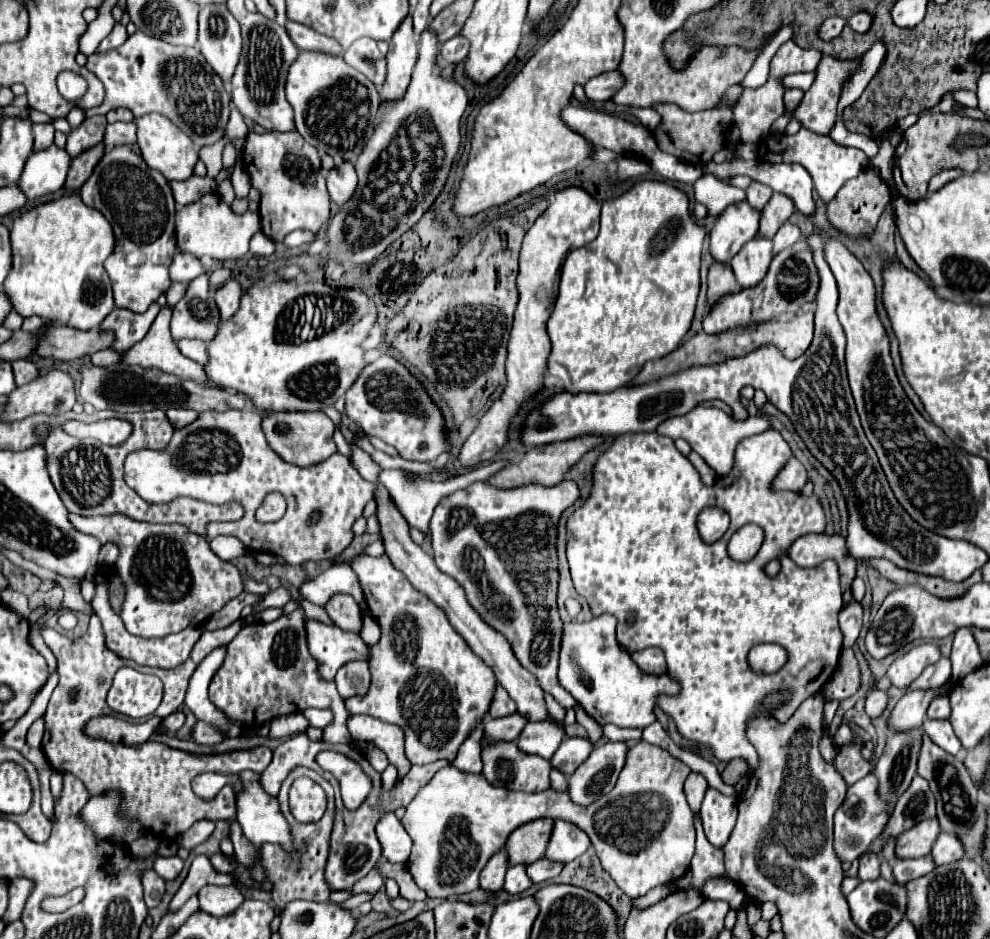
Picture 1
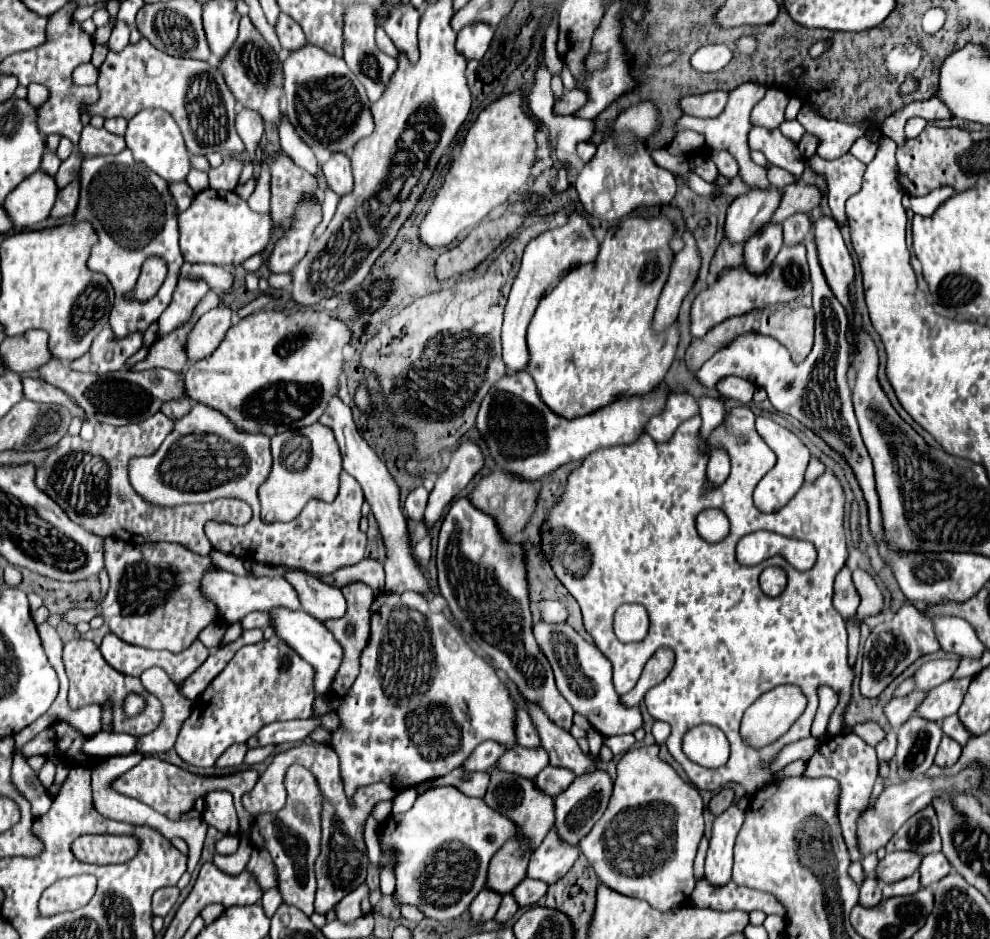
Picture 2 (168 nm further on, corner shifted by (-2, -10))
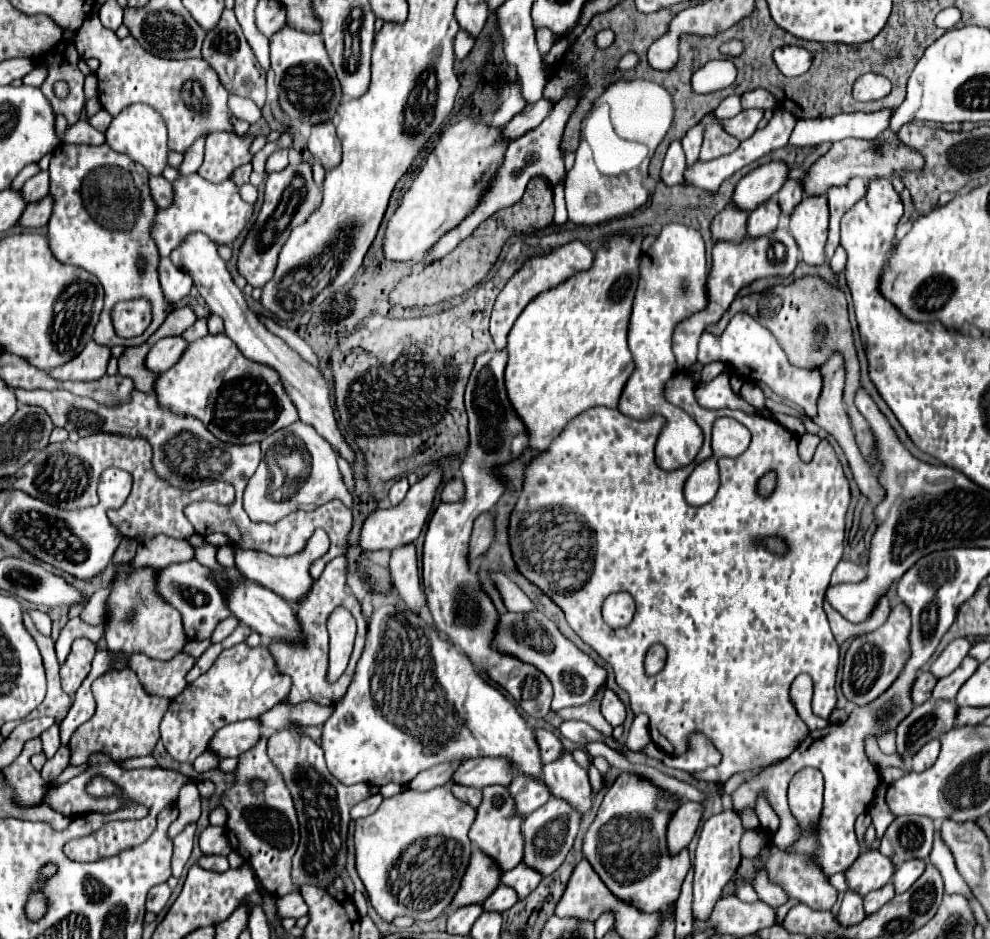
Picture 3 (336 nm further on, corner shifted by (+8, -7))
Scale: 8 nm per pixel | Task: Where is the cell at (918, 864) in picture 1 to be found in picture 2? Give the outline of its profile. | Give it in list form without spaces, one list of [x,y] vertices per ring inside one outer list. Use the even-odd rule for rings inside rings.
[[[914,873],[898,883],[890,883],[890,885],[884,885],[882,891],[884,891],[884,897],[892,897],[892,895],[912,895],[914,891],[920,889],[920,875]]]

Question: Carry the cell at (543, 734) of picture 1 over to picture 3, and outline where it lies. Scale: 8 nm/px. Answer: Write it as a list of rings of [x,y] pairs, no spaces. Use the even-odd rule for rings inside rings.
[[[472,758],[458,768],[454,782],[472,788],[484,788],[490,784],[508,786],[514,778],[514,764],[508,758]]]

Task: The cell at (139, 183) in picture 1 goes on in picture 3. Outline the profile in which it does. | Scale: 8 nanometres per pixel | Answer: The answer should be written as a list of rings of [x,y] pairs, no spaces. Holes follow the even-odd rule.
[[[60,144],[54,152],[52,152],[52,160],[50,160],[50,194],[54,196],[54,212],[52,218],[48,222],[48,240],[50,240],[50,248],[54,252],[54,256],[62,262],[62,264],[72,264],[78,268],[88,270],[90,274],[94,274],[100,284],[104,286],[106,298],[104,298],[104,310],[100,314],[100,322],[96,326],[94,332],[94,340],[102,346],[140,346],[144,344],[162,324],[162,320],[166,318],[172,311],[189,305],[194,312],[198,312],[198,318],[208,314],[206,306],[200,306],[191,295],[183,298],[176,306],[168,308],[164,304],[164,296],[160,290],[160,282],[158,282],[158,248],[156,242],[152,238],[152,228],[154,228],[154,220],[156,220],[156,212],[158,206],[150,194],[148,188],[148,172],[146,168],[142,168],[140,164],[134,164],[128,156],[122,156],[118,152],[114,152],[108,144],[102,146],[76,146],[76,144]],[[136,226],[140,226],[144,230],[144,234],[134,234]],[[144,256],[146,260],[146,270],[144,274],[138,274],[136,268],[136,260]],[[138,298],[146,298],[152,304],[152,324],[146,328],[144,334],[136,336],[136,338],[120,338],[112,326],[112,318],[110,312],[118,302],[124,300],[138,300]]]

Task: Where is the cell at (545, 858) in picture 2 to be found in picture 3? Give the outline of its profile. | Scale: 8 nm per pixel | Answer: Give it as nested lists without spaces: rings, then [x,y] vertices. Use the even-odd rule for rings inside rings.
[[[520,862],[512,870],[506,870],[502,876],[502,884],[514,888],[520,898],[526,898],[540,884],[540,880],[542,880],[542,874],[524,862]]]

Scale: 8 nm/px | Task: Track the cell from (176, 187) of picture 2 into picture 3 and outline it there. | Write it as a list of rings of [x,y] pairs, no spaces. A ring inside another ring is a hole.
[[[152,176],[150,178],[150,190],[154,192],[154,200],[160,208],[168,208],[174,202],[174,188],[166,178]]]

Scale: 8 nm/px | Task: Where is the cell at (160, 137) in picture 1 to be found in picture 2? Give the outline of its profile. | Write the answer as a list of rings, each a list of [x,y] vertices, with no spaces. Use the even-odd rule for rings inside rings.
[[[146,109],[134,115],[132,121],[128,121],[128,129],[124,133],[126,147],[132,151],[134,159],[138,163],[144,163],[148,169],[158,173],[164,181],[174,183],[174,181],[184,181],[188,171],[190,171],[190,161],[188,161],[188,149],[184,145],[182,133],[164,109]]]

